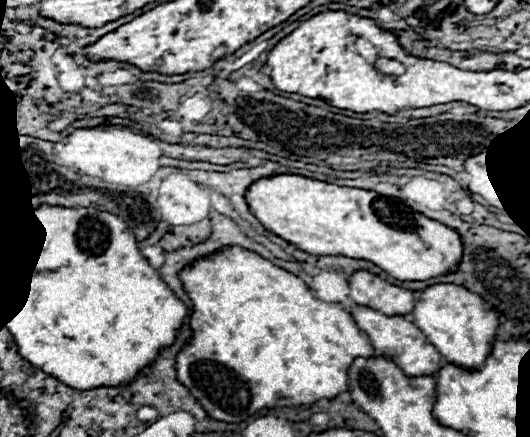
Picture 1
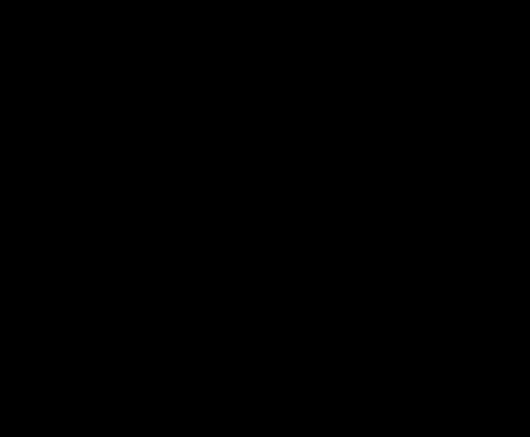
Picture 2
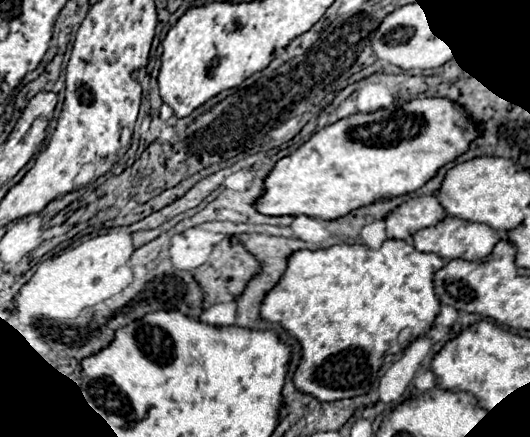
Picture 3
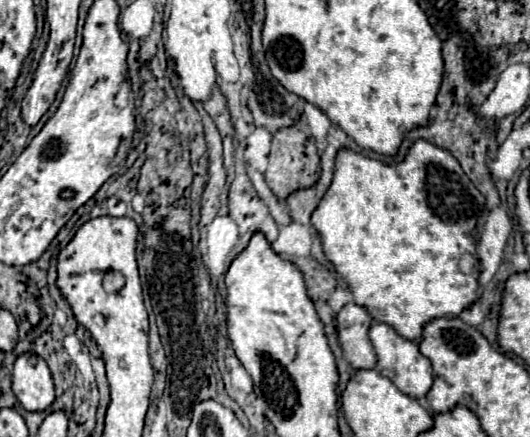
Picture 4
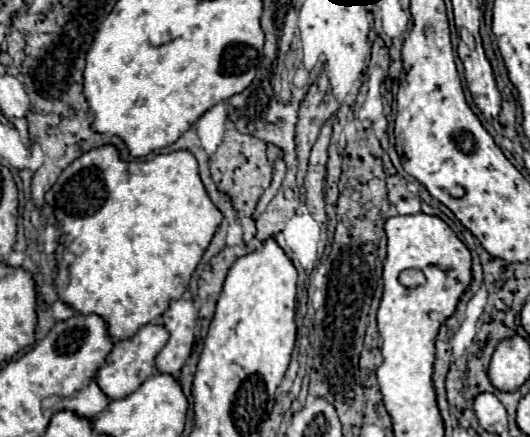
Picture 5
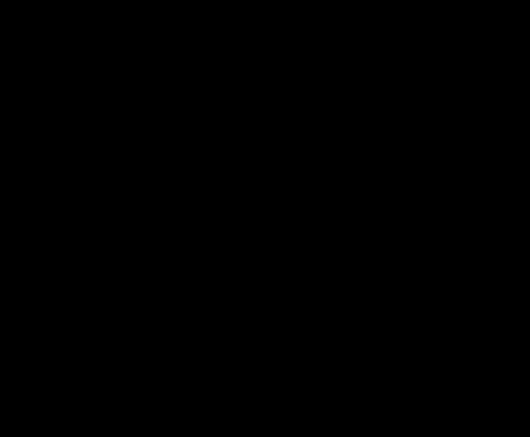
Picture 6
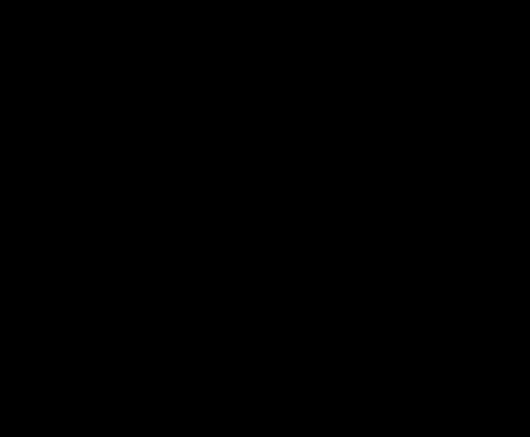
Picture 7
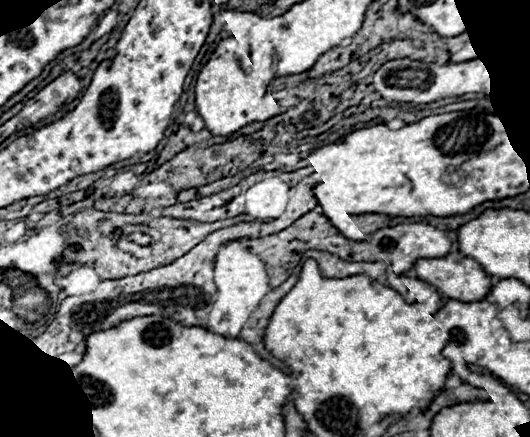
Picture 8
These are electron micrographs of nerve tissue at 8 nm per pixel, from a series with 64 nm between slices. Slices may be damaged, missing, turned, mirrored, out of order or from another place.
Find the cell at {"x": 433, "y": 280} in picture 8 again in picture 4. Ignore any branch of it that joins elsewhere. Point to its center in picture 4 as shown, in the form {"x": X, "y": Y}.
{"x": 398, "y": 361}

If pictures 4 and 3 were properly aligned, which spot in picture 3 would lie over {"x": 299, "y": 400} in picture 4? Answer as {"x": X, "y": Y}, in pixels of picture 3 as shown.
{"x": 431, "y": 133}

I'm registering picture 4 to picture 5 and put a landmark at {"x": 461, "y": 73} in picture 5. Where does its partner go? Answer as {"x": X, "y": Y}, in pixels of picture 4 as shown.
{"x": 67, "y": 75}

